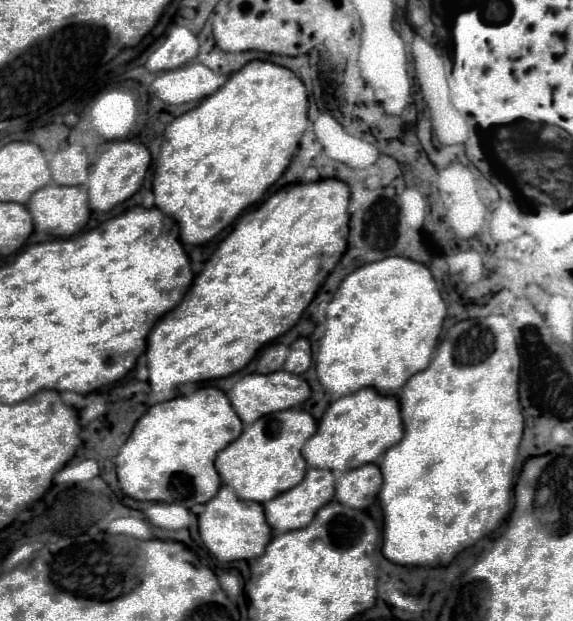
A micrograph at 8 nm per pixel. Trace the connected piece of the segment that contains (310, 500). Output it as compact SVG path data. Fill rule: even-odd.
M308 468L304 480L278 494L274 500L268 500L264 502L264 516L266 516L266 522L268 526L272 528L274 534L282 534L282 532L290 532L290 530L298 530L298 528L304 528L306 524L310 524L310 520L314 518L316 510L322 508L324 504L328 504L334 496L334 476L330 470L318 470L318 468Z

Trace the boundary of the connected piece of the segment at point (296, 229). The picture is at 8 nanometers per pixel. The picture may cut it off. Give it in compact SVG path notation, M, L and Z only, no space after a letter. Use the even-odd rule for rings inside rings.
M326 178L326 180L318 180L318 182L310 182L310 184L288 184L286 188L280 188L278 192L274 192L266 202L262 202L258 208L246 212L244 216L238 218L238 222L234 224L232 232L220 242L220 246L216 248L216 252L210 256L210 260L204 264L202 272L194 278L190 290L186 292L186 296L182 298L182 302L168 312L164 318L158 320L158 324L152 328L152 332L148 334L148 348L146 348L146 362L148 362L148 384L154 392L164 390L164 388L176 388L178 384L186 384L186 382L204 382L204 380L216 380L216 378L224 378L230 376L238 370L242 370L254 356L256 352L272 342L274 338L286 334L302 316L302 312L308 308L308 304L314 300L320 284L324 282L324 278L328 276L328 272L336 266L336 262L340 260L340 256L346 250L346 238L348 238L348 186L340 180L334 178Z

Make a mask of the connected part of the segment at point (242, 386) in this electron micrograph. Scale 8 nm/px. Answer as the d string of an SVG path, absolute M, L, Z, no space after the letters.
M284 370L266 374L266 376L264 374L248 374L248 376L240 378L228 392L228 400L230 400L232 408L236 410L236 414L240 416L244 426L250 426L254 420L258 420L266 414L300 406L308 396L310 396L308 382L290 372L284 372Z

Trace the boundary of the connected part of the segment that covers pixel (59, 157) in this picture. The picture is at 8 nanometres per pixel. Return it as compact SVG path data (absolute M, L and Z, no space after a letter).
M80 144L66 146L50 158L50 172L56 184L84 184L88 176L88 154Z

